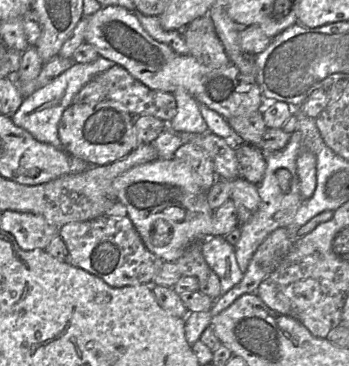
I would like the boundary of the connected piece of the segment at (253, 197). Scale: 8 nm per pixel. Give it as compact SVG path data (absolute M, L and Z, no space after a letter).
M242 177L226 181L229 183L230 198L234 201L237 209L238 227L241 227L260 207L261 198L257 191L257 185Z

